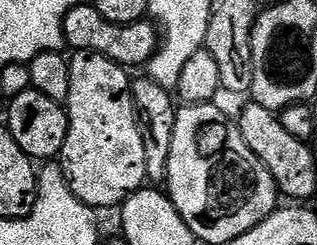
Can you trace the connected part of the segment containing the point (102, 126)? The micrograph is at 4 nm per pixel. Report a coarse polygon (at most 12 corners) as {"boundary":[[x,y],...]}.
{"boundary":[[94,52],[69,56],[59,157],[87,207],[146,183],[131,76]]}

